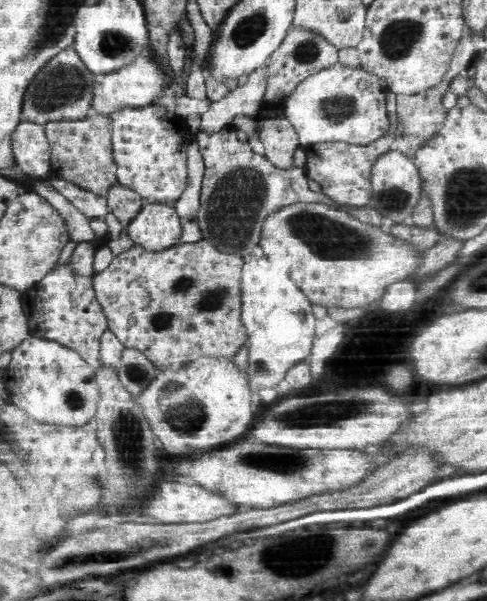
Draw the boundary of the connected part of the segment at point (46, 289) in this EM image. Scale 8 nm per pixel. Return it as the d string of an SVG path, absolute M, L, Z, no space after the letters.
M68 264L56 267L41 280L38 286L24 293L23 309L27 313L31 336L44 340L52 340L62 344L66 348L71 348L80 353L84 361L95 369L95 371L101 367L99 357L101 336L109 330L109 327L107 326L105 312L96 298L91 276L82 275L80 272L74 271Z

